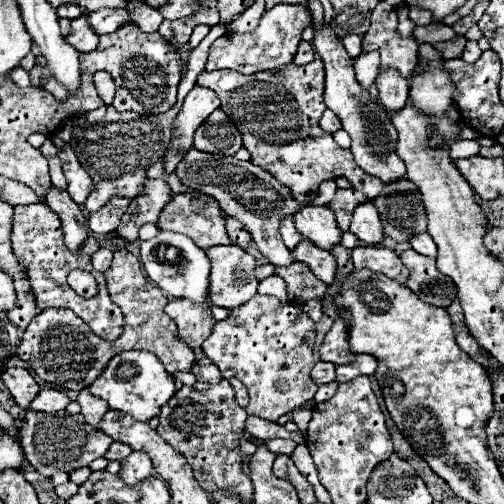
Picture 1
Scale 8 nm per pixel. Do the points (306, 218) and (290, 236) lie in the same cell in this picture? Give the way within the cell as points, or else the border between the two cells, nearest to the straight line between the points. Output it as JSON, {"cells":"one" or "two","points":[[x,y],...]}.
{"cells":"two","points":[[292,215],[294,219],[294,226],[296,227],[296,230],[303,236],[303,239]]}

